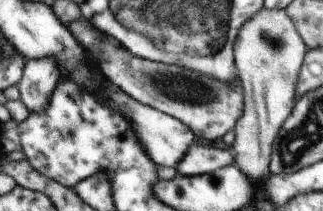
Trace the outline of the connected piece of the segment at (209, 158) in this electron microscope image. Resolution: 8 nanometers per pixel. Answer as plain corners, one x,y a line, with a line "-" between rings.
204,144
193,145
189,154
177,166
176,170
181,175
189,177
197,177
205,174
212,174
218,168
226,168
232,166
234,154
226,148
218,148
218,146
204,146

